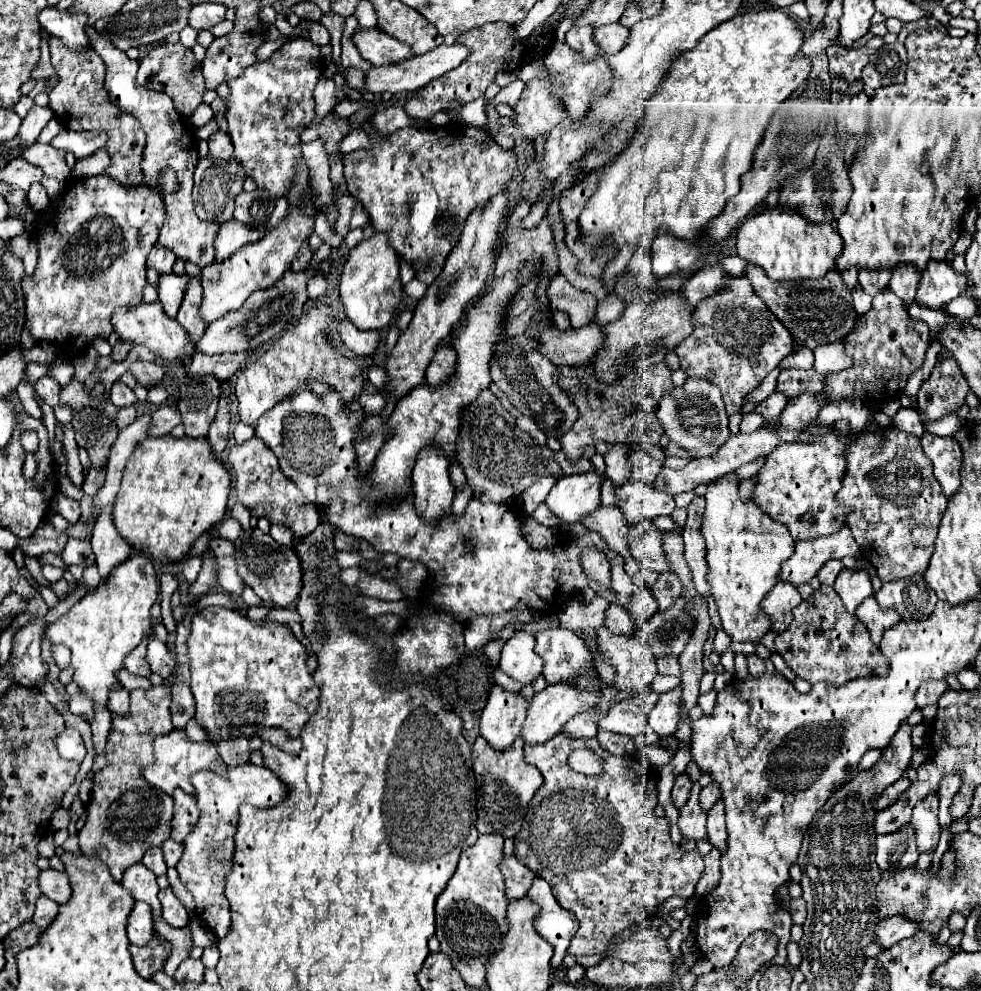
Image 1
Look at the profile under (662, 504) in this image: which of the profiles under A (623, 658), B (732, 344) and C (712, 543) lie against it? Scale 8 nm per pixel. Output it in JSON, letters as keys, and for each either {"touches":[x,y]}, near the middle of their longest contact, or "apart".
{"A":"apart","B":"apart","C":"apart"}

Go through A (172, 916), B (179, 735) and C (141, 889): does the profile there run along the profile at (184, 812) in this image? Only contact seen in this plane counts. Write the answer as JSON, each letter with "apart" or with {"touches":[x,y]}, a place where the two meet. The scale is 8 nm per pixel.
{"A":"apart","B":{"touches":[182,790]},"C":"apart"}

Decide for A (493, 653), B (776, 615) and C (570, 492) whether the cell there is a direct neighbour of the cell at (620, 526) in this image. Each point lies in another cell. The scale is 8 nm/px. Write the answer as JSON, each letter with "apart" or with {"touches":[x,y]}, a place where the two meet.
{"A":"apart","B":"apart","C":{"touches":[589,513]}}

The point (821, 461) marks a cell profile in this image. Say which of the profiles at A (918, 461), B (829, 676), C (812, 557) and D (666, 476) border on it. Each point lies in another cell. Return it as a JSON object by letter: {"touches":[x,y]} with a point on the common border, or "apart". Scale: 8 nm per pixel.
{"A":{"touches":[842,482]},"B":"apart","C":{"touches":[821,536]},"D":{"touches":[773,449]}}

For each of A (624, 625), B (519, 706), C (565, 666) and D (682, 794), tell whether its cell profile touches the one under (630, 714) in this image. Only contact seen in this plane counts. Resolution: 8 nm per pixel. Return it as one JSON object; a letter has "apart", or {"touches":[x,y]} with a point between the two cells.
{"A":"apart","B":"apart","C":"apart","D":"apart"}

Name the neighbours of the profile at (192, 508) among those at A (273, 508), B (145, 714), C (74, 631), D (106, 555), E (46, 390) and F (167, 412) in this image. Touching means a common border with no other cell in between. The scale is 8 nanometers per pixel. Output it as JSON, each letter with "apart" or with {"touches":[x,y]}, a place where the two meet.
{"A":{"touches":[232,478]},"B":"apart","C":{"touches":[148,556]},"D":{"touches":[119,532]},"E":"apart","F":{"touches":[160,436]}}

